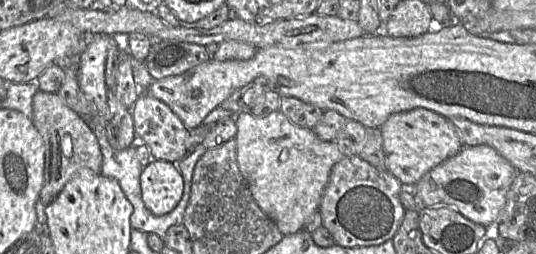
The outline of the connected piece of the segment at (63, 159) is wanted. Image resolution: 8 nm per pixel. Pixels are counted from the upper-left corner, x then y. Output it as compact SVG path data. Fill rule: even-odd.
M39 90L33 96L32 122L42 137L45 165L44 183L39 200L48 205L61 192L67 182L81 169L101 173L103 156L98 140L88 124L69 108L57 93Z

